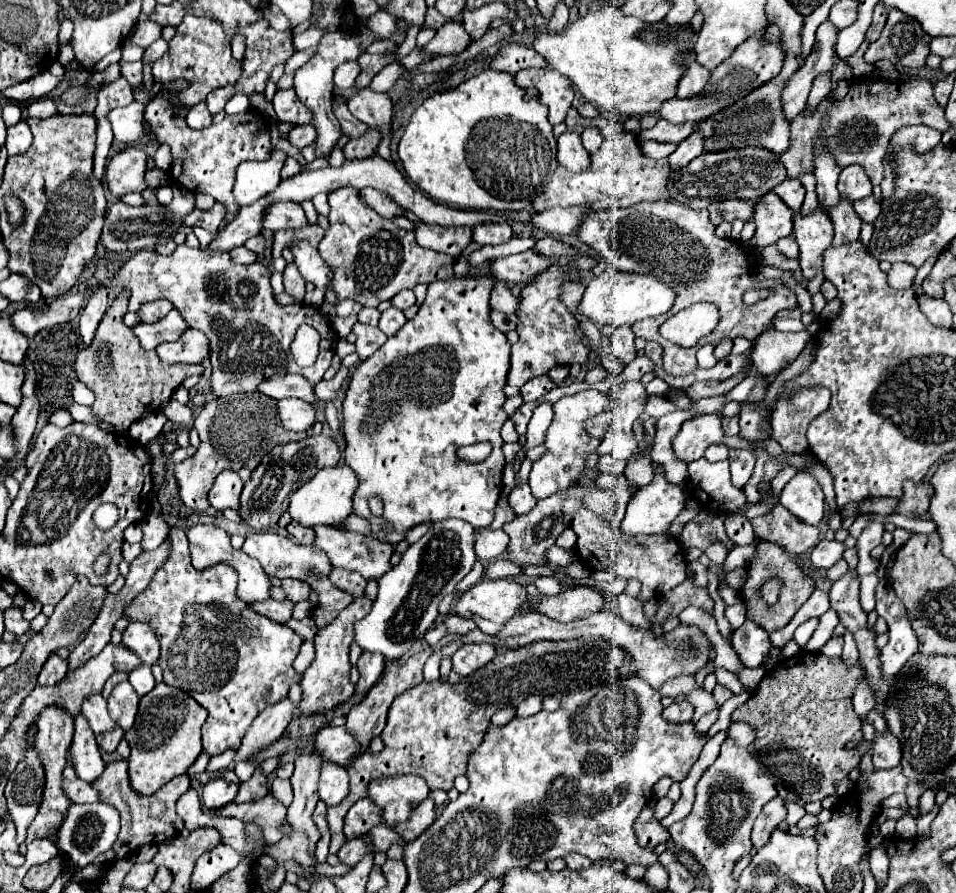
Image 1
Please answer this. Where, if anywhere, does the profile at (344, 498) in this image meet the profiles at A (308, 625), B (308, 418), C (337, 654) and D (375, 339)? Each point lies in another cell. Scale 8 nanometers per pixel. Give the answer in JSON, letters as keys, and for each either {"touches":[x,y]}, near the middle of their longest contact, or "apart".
{"A":"apart","B":"apart","C":"apart","D":"apart"}

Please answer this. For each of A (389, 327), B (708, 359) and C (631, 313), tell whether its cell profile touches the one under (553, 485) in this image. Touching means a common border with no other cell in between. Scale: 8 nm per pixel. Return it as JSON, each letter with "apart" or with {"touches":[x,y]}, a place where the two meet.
{"A":"apart","B":"apart","C":"apart"}

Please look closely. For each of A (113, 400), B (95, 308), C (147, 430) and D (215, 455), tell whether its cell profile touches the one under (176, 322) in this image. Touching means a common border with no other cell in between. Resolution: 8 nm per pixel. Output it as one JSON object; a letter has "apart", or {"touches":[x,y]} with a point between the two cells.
{"A":{"touches":[140,342]},"B":"apart","C":"apart","D":"apart"}

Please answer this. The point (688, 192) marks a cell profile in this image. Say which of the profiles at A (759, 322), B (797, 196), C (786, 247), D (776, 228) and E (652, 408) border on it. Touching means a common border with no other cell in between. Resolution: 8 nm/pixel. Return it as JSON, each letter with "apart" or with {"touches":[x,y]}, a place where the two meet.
{"A":{"touches":[687,205]},"B":{"touches":[778,183]},"C":"apart","D":{"touches":[764,194]},"E":"apart"}

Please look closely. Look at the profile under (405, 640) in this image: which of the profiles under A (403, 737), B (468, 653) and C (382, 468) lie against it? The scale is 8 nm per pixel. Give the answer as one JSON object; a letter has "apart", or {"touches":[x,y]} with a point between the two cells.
{"A":"apart","B":"apart","C":{"touches":[456,518]}}

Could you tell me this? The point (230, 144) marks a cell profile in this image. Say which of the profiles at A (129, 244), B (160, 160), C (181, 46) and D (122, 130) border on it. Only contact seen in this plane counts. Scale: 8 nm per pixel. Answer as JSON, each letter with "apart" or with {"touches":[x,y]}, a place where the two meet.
{"A":{"touches":[183,186]},"B":{"touches":[170,154]},"C":{"touches":[179,106]},"D":{"touches":[145,121]}}

